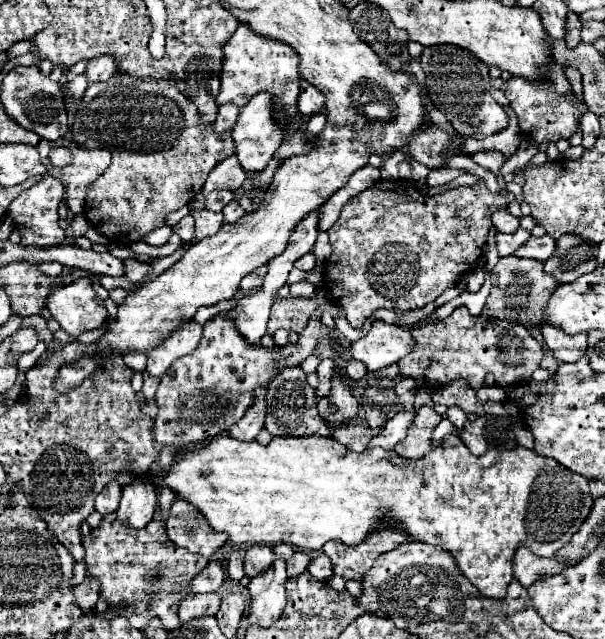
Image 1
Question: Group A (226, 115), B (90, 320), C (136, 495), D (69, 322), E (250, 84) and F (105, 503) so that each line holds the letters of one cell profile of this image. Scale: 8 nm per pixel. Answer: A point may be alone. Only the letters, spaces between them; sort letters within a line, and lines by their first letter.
A
B D
C
E
F

